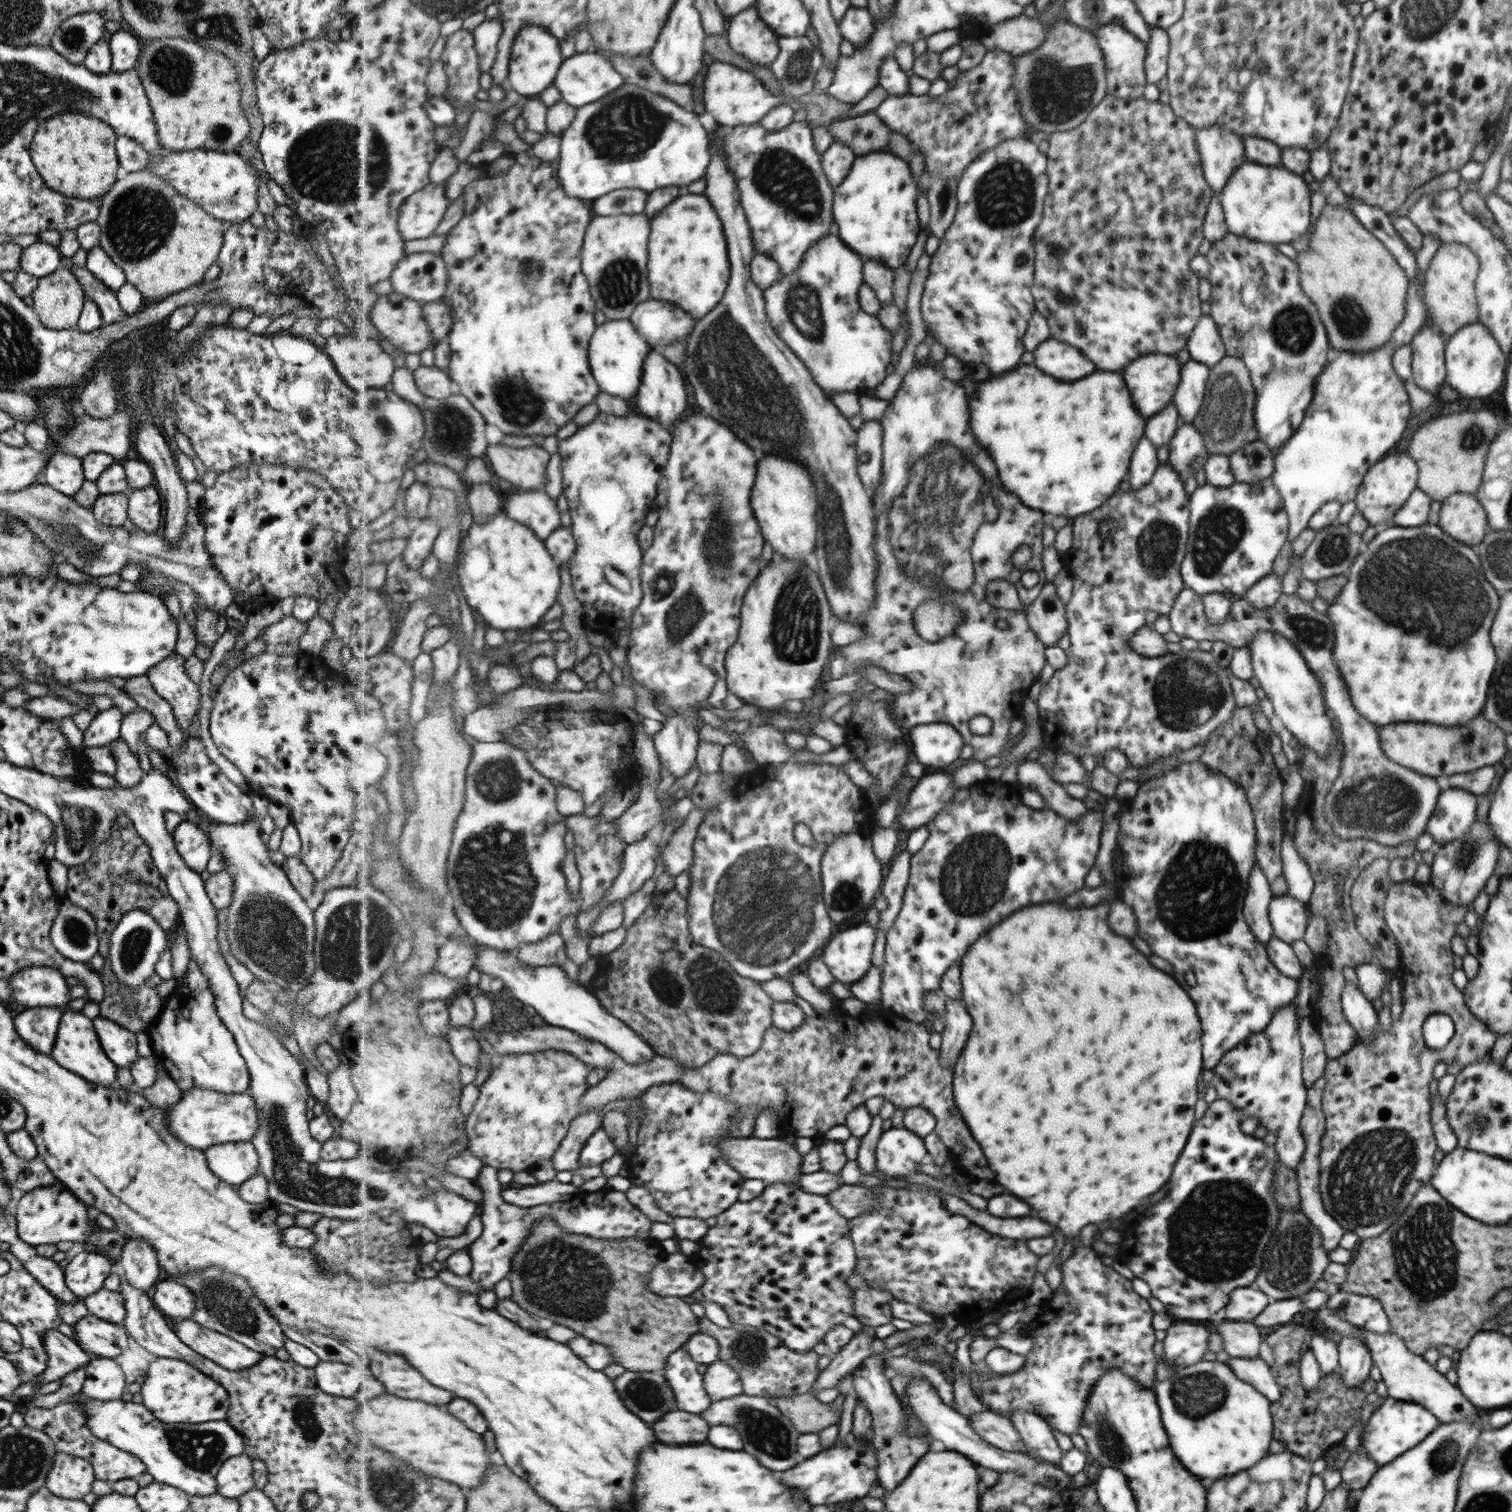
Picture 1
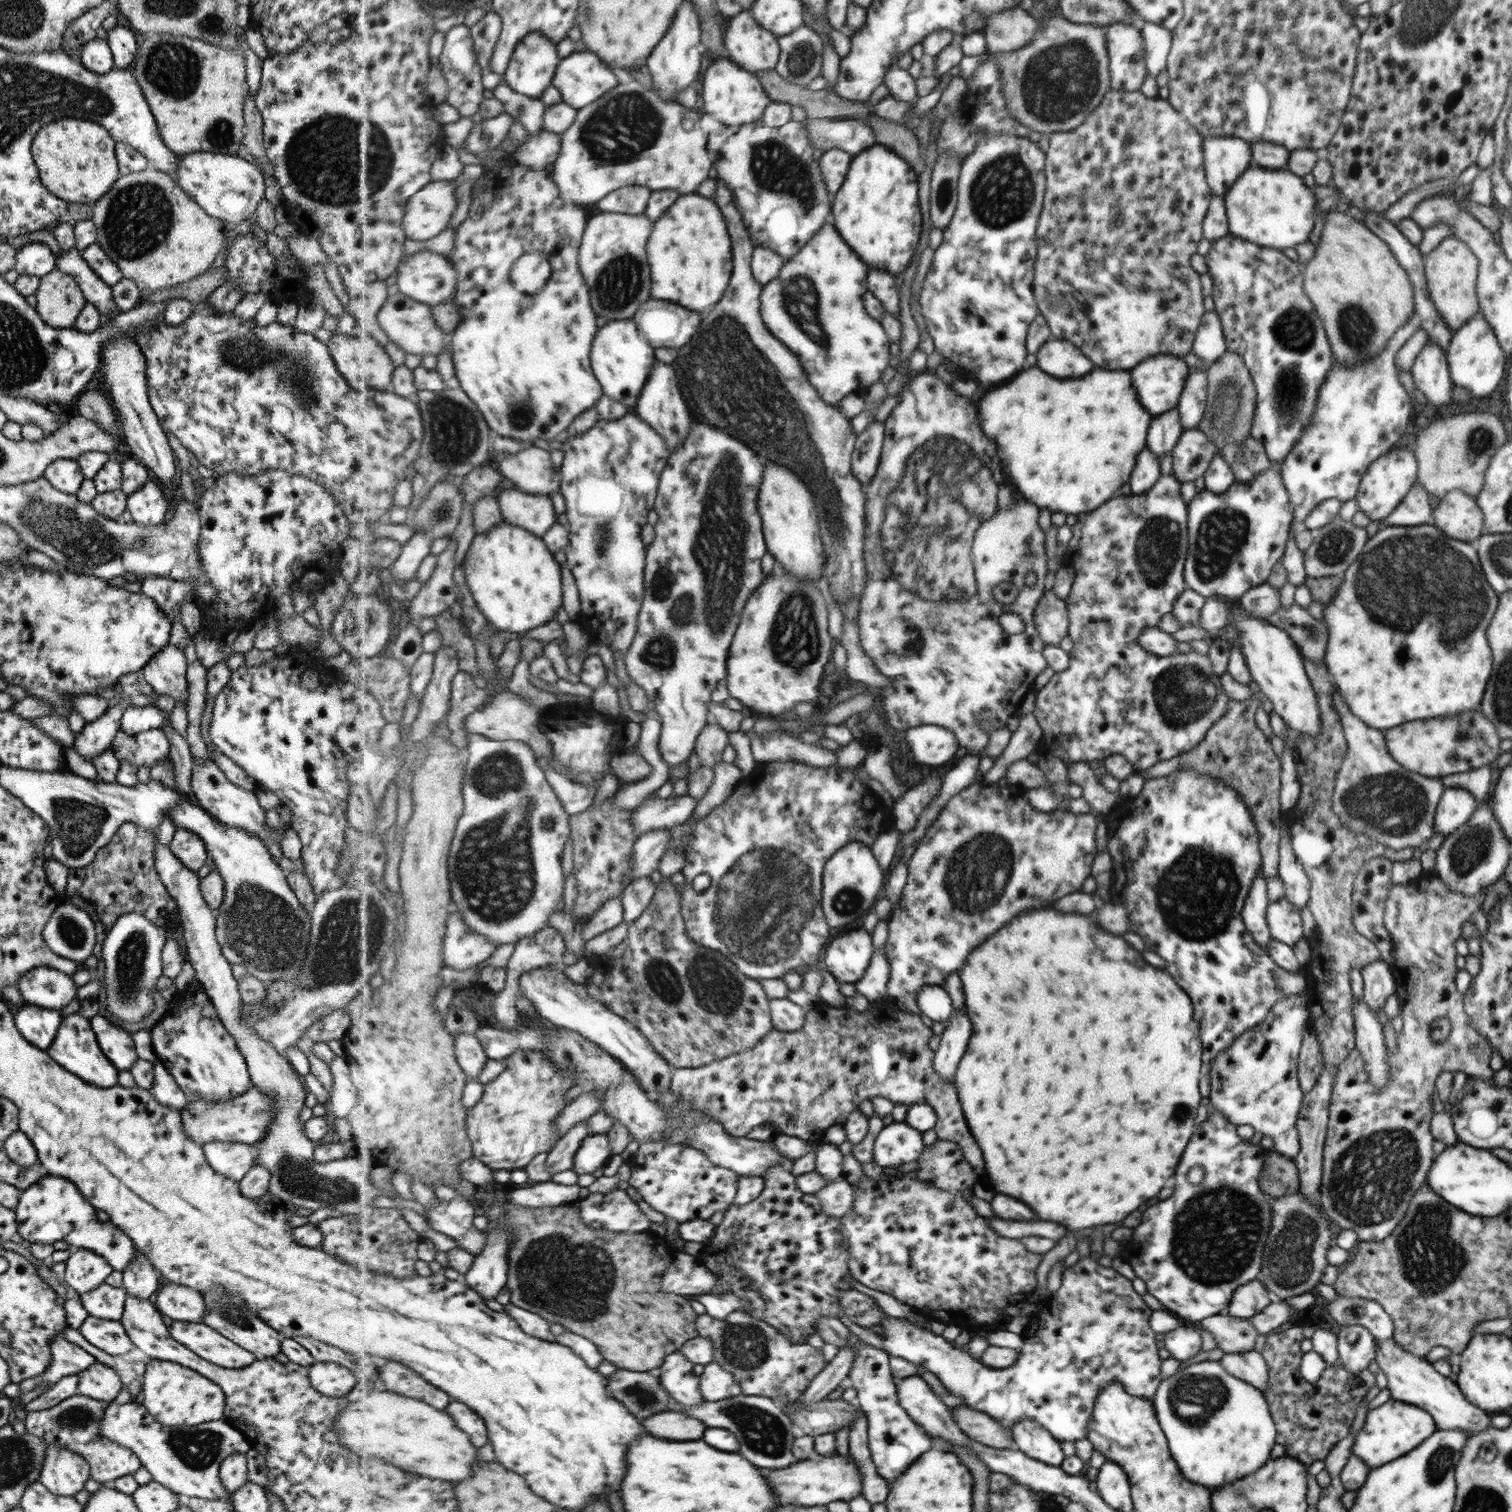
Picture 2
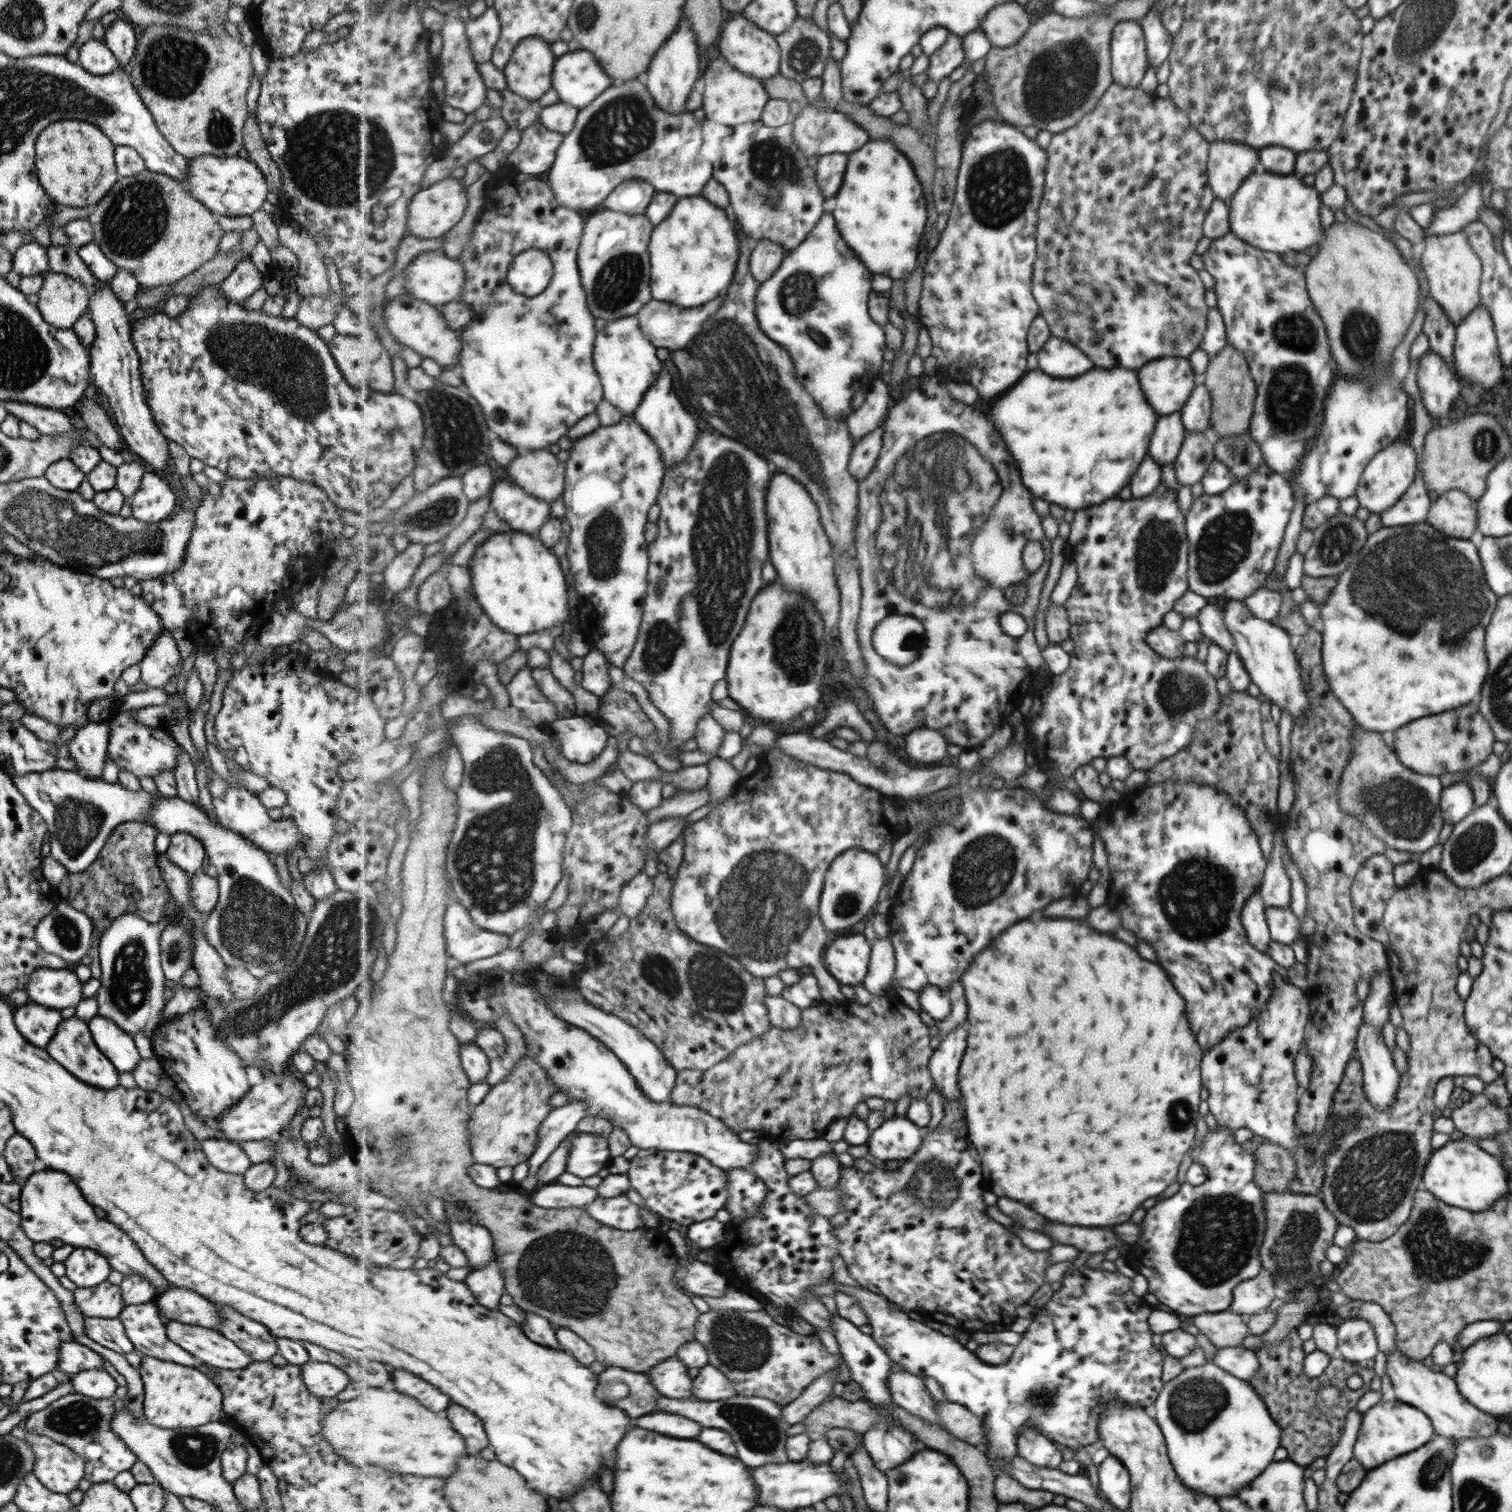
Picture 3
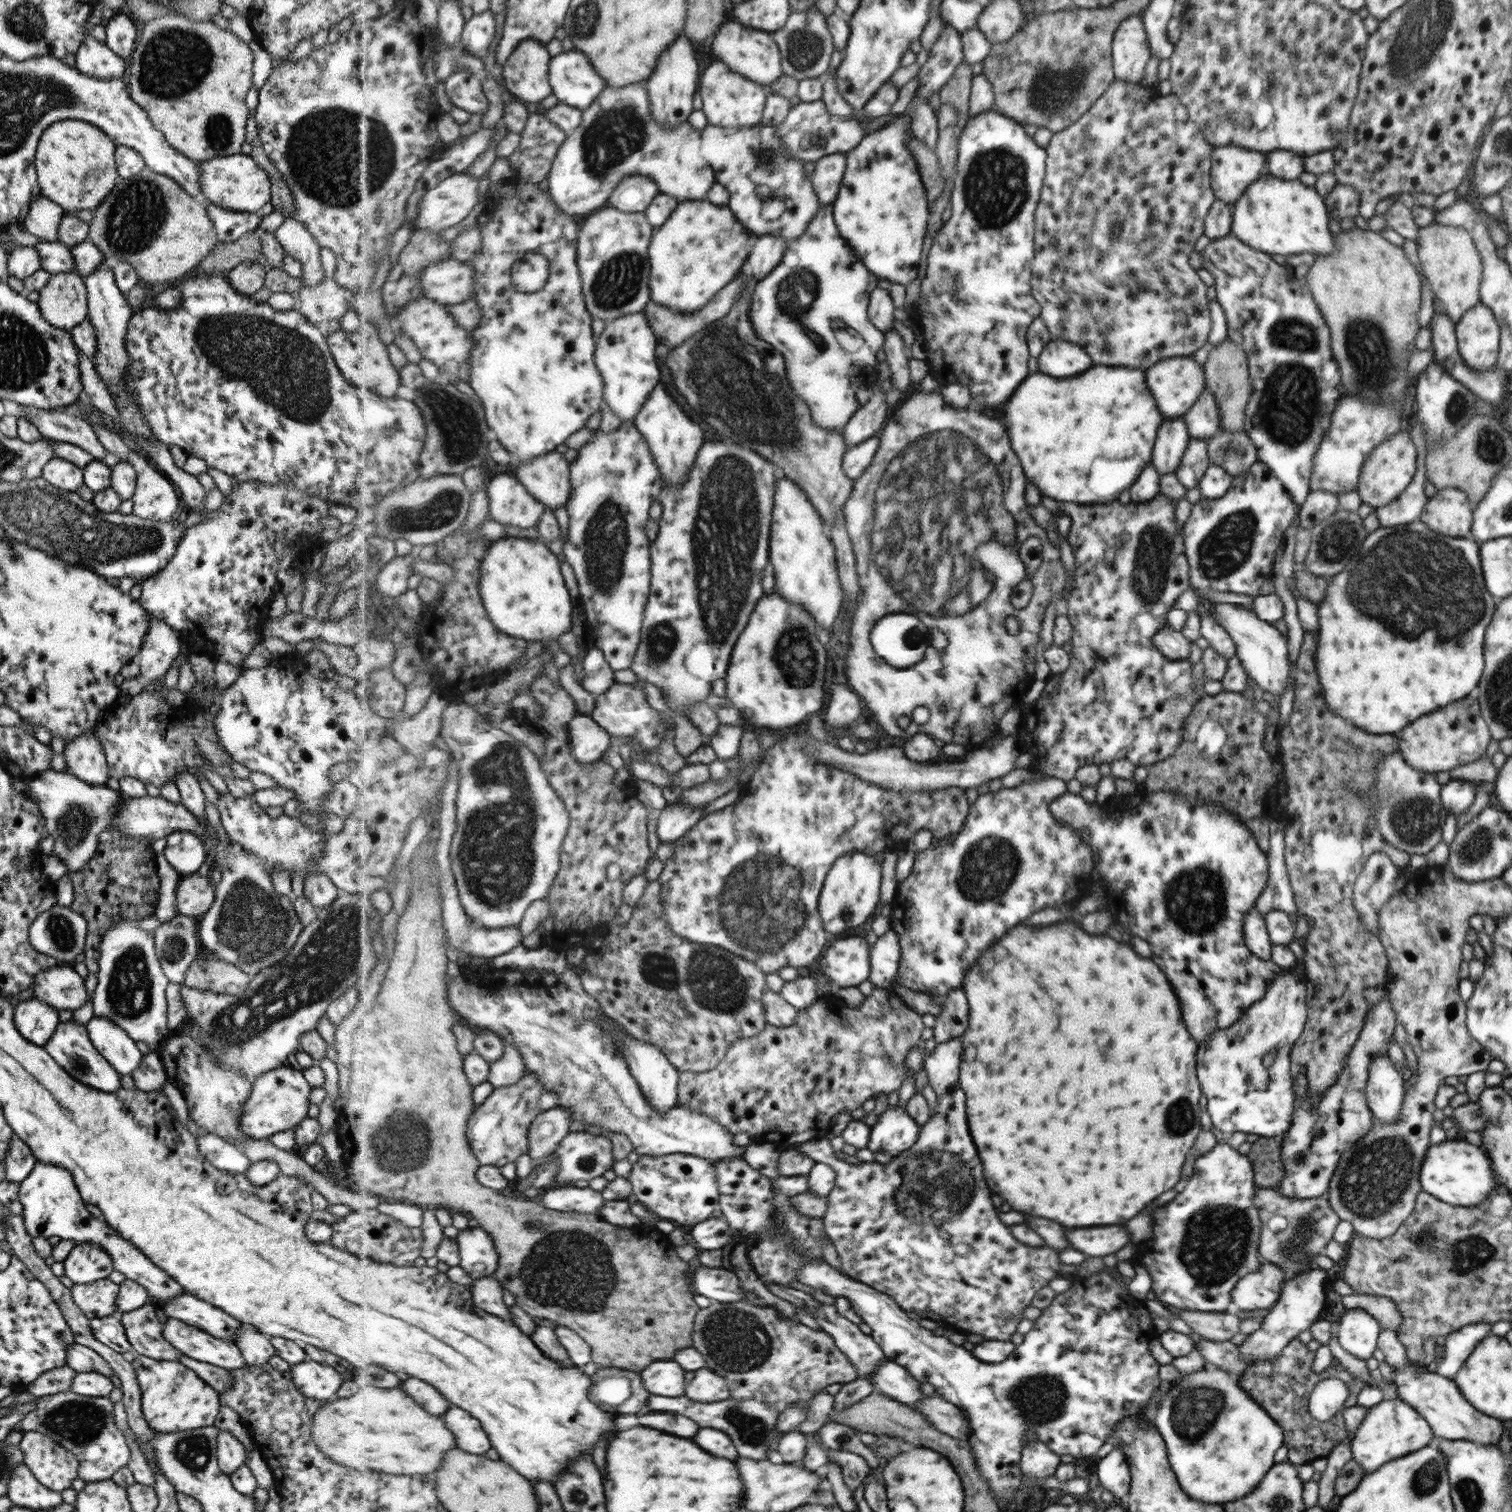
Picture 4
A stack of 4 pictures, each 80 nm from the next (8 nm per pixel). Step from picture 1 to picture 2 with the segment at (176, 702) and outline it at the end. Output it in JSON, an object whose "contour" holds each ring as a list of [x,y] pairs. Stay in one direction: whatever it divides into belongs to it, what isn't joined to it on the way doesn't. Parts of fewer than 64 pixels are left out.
{"contour":[[[164,644],[159,652],[153,656],[141,667],[139,671],[140,681],[142,681],[150,691],[158,695],[169,695],[175,701],[183,700],[186,704],[186,663],[183,653],[174,645]]]}

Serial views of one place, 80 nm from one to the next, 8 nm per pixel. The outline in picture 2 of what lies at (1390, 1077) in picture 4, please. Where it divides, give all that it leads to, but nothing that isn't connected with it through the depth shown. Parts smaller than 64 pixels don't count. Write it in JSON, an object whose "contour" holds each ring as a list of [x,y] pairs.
{"contour":[[[1362,1001],[1354,1004],[1352,1015],[1355,1018],[1357,1040],[1355,1048],[1362,1055],[1365,1062],[1366,1074],[1372,1086],[1384,1086],[1388,1083],[1389,1073],[1386,1061],[1386,1047],[1383,1045],[1382,1024],[1378,1021],[1376,1013],[1367,1008]]]}

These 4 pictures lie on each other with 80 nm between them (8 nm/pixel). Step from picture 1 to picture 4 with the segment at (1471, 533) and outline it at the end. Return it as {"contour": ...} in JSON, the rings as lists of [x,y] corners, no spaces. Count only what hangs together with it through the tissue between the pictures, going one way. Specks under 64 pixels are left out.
{"contour":[[[1457,488],[1436,490],[1424,504],[1419,520],[1431,530],[1453,538],[1468,538],[1471,508],[1467,495]]]}

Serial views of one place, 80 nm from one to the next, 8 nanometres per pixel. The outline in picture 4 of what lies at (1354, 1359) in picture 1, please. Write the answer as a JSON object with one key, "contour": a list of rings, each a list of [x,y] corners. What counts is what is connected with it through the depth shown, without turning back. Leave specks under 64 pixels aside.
{"contour":[[[1359,1308],[1345,1309],[1338,1321],[1337,1344],[1357,1359],[1367,1360],[1376,1350],[1378,1323]]]}

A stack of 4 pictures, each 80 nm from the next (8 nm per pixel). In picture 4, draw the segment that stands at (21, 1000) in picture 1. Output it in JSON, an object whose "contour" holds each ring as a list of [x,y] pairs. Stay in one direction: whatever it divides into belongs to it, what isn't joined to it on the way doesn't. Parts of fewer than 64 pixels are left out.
{"contour":[[[61,964],[35,975],[31,987],[35,997],[56,1011],[73,1011],[90,1000],[83,982],[71,964]]]}

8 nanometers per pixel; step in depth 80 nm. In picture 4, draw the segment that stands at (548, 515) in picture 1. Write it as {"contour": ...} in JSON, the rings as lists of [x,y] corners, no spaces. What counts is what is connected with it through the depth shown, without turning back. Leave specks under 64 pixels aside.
{"contour":[[[507,473],[491,478],[486,488],[490,499],[490,516],[503,526],[535,528],[539,519],[549,510],[527,491],[520,480]]]}

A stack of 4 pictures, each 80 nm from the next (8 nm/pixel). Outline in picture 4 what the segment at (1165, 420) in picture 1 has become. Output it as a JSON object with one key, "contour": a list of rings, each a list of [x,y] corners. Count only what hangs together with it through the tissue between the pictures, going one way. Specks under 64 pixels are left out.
{"contour":[[[1180,419],[1167,420],[1159,426],[1150,464],[1160,474],[1175,472],[1189,445],[1189,432]]]}

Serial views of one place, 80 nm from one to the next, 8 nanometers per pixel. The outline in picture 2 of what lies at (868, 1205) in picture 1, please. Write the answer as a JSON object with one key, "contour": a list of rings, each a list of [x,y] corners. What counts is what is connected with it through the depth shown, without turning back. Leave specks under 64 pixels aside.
{"contour":[[[837,1180],[825,1185],[814,1194],[821,1202],[826,1214],[842,1218],[855,1202],[854,1185],[845,1180]]]}

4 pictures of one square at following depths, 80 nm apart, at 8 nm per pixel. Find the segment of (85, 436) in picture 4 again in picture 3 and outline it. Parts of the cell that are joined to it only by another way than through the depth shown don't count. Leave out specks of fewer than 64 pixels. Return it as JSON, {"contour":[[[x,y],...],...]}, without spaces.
{"contour":[[[7,401],[6,414],[17,418],[18,422],[25,422],[37,430],[41,435],[55,436],[56,434],[70,434],[75,424],[71,418],[57,409],[47,409],[26,402]]]}

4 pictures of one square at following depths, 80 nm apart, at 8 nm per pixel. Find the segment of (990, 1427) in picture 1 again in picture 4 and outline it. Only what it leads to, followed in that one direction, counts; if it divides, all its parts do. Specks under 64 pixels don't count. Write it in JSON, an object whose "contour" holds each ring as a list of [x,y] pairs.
{"contour":[[[939,1394],[920,1400],[918,1410],[937,1430],[955,1438],[970,1440],[970,1430],[965,1413],[956,1404]]]}

